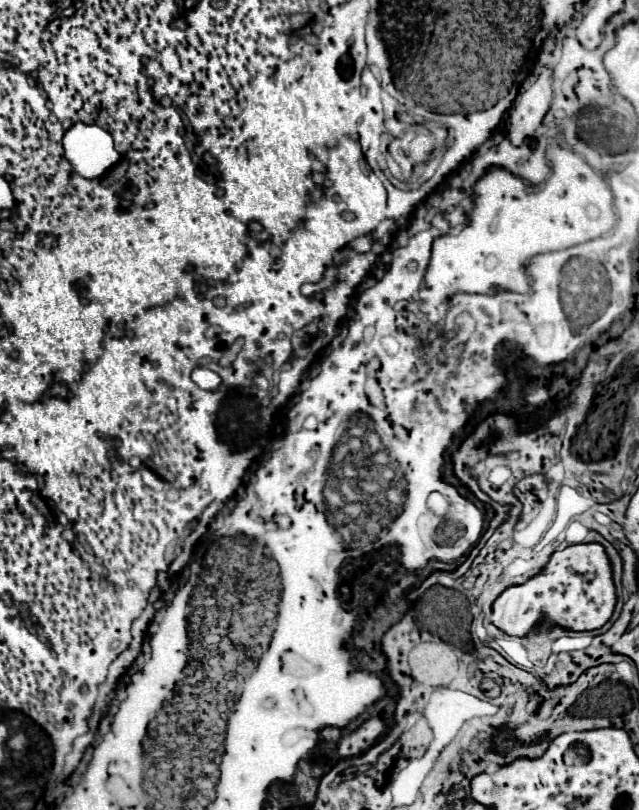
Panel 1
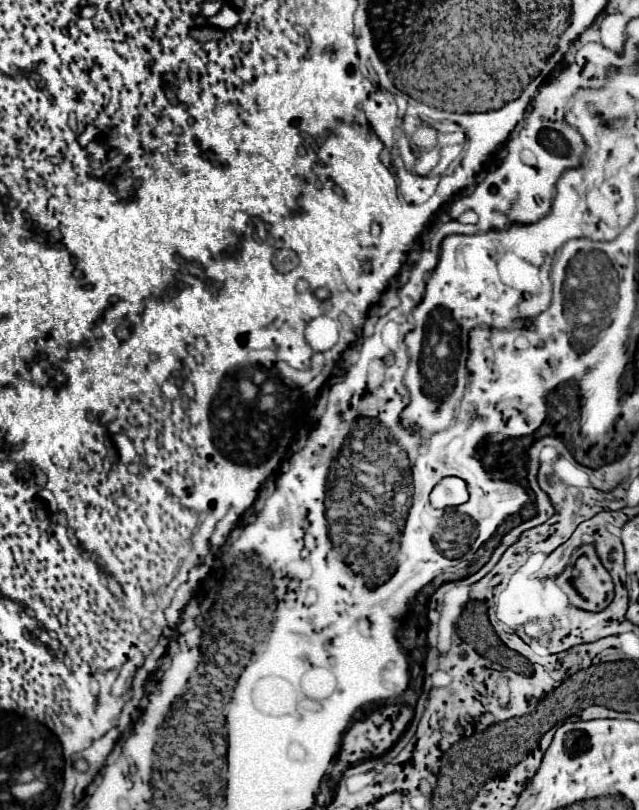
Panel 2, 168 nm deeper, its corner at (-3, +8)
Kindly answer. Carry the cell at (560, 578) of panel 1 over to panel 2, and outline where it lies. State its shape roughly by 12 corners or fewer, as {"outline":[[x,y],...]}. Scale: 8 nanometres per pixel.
{"outline":[[585,556],[575,564],[573,586],[593,604],[605,600],[605,590]]}

